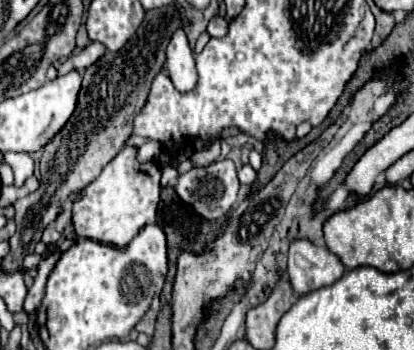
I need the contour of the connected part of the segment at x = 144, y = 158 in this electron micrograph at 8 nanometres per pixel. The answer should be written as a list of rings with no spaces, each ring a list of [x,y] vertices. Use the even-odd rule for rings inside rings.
[[[147,140],[145,144],[141,144],[139,152],[137,152],[137,158],[141,162],[149,162],[149,160],[157,160],[159,158],[159,152],[161,152],[161,142],[157,140]]]

